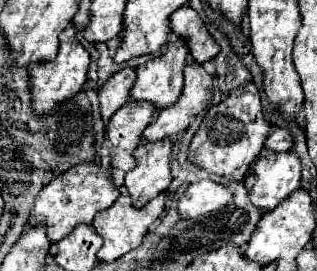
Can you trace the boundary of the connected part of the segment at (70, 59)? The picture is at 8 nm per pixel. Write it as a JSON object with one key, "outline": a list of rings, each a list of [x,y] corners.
{"outline":[[[68,27],[66,31],[62,31],[56,59],[50,61],[50,63],[34,65],[30,69],[30,99],[32,99],[32,109],[34,109],[36,115],[54,113],[58,109],[58,105],[70,101],[82,89],[82,85],[86,83],[90,55],[74,37],[76,37],[74,27]]]}

